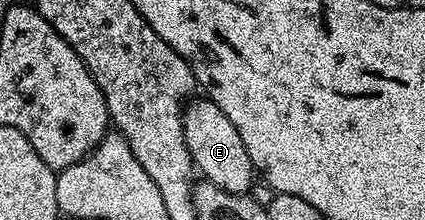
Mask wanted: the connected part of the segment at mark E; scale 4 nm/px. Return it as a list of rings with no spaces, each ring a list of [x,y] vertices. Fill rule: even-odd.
[[[191,100],[182,111],[184,137],[194,159],[195,170],[205,180],[224,191],[249,194],[254,181],[256,182],[256,170],[252,159],[248,159],[244,139],[240,139],[240,134],[236,132],[236,127],[232,127],[228,115],[224,115],[224,111],[220,111],[214,101],[201,100]]]

